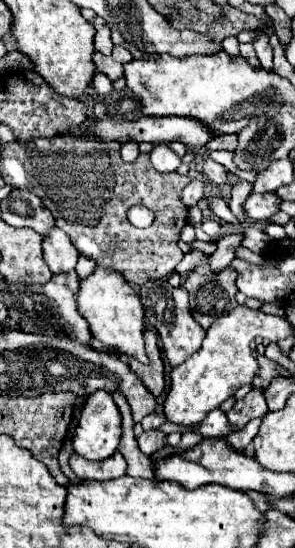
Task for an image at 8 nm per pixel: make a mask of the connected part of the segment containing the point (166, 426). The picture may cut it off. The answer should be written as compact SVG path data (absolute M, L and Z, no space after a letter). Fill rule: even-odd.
M166 421L163 425L161 425L158 429L165 434L171 434L174 432L178 433L186 433L186 432L195 432L198 428L198 424L190 425L190 426L183 426L183 425L177 425L170 423L169 421Z

